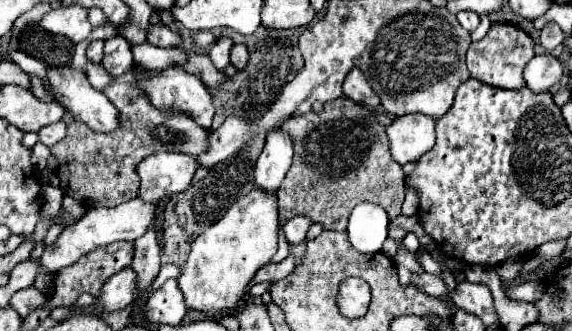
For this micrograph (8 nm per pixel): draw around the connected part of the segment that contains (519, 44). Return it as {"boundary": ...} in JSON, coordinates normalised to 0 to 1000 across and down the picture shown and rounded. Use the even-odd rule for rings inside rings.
{"boundary":[[[860,69],[846,118],[822,130],[815,160],[815,196],[822,215],[822,233],[874,263],[874,269],[909,269],[920,257],[916,245],[916,202],[934,172],[934,118],[913,94],[899,69]]]}

